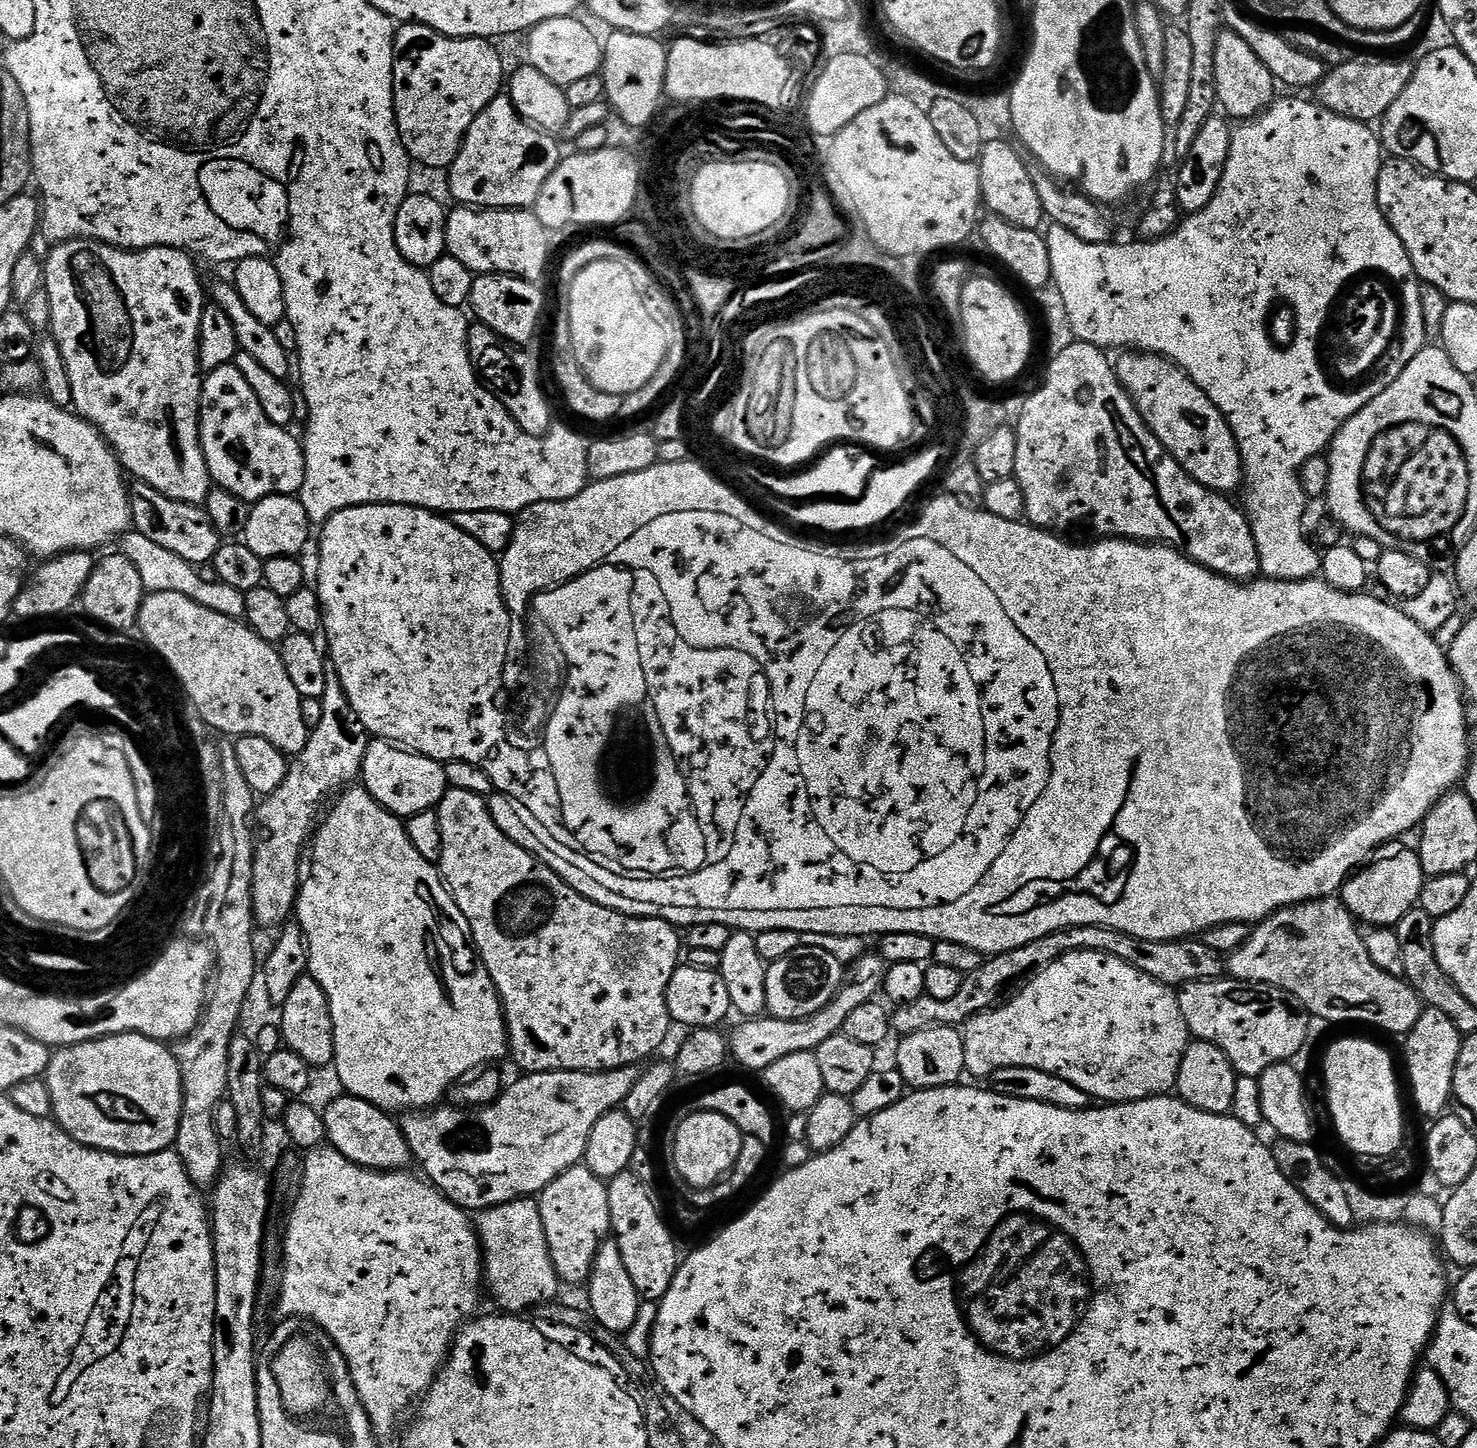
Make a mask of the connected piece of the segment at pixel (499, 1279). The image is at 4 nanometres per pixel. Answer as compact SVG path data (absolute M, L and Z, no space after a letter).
M525 1198L499 1204L493 1208L485 1208L475 1217L474 1227L480 1237L482 1253L482 1280L492 1291L496 1299L497 1309L508 1314L524 1314L539 1304L557 1299L556 1291L562 1288L560 1275L556 1273L554 1262L550 1258L550 1250L546 1242L546 1230L542 1230L542 1214L539 1203L535 1199Z

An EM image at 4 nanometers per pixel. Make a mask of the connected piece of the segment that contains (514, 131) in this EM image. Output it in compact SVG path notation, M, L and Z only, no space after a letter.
M501 94L493 98L490 106L474 118L460 148L458 158L452 163L448 176L448 188L452 191L455 203L460 206L475 206L481 210L528 210L533 207L550 174L559 166L562 151L556 145L555 135L541 132L518 114L511 96Z

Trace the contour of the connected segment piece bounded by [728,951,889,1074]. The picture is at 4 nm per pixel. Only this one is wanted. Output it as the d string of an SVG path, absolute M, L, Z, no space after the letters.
M875 951L860 956L851 965L847 965L844 974L844 983L836 990L833 998L822 1010L818 1010L812 1016L806 1016L799 1020L780 1020L771 1014L761 1015L759 1018L744 1018L740 1025L733 1030L728 1040L728 1050L731 1059L737 1060L748 1072L762 1074L774 1062L782 1058L790 1058L790 1054L802 1054L803 1052L815 1053L822 1042L826 1042L832 1036L839 1036L844 1031L846 1018L850 1018L853 1010L858 1006L873 1003L878 993L884 987L884 979L888 973L889 965Z

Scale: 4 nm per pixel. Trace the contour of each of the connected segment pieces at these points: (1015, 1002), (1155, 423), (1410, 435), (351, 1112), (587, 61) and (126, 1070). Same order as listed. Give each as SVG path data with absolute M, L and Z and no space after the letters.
M1067 952L1062 958L1058 958L1050 966L1046 966L1046 970L1042 970L1038 975L1032 977L1007 1002L973 1016L967 1024L963 1025L962 1035L964 1037L964 1066L969 1077L972 1075L988 1078L993 1072L1003 1068L1026 1066L1034 1070L1042 1070L1046 1074L1054 1074L1058 1078L1066 1078L1066 1082L1072 1082L1074 1086L1078 1086L1078 1090L1086 1090L1086 1094L1093 1101L1110 1104L1125 1104L1171 1093L1176 1086L1184 1052L1190 1043L1190 1033L1182 1018L1179 995L1168 985L1150 978L1142 970L1122 962L1122 958L1111 956L1109 952Z
M1128 350L1119 361L1115 361L1116 376L1120 380L1128 397L1136 404L1136 409L1143 416L1148 429L1162 442L1164 447L1174 459L1195 478L1202 486L1206 486L1212 492L1232 494L1236 487L1241 487L1245 479L1244 464L1240 460L1240 450L1236 445L1236 435L1233 434L1226 418L1210 402L1208 395L1189 378L1187 372L1179 364L1171 360L1157 356L1151 352Z
M1400 420L1386 428L1382 428L1378 434L1372 436L1366 456L1362 460L1362 468L1358 472L1358 482L1362 482L1362 494L1366 500L1366 508L1370 518L1374 518L1374 528L1382 528L1382 534L1390 536L1390 504L1394 496L1394 484L1398 480L1400 468L1406 464L1414 448L1420 446L1422 436L1456 436L1448 426L1426 422L1426 420Z
M343 1094L330 1103L322 1115L327 1143L339 1150L350 1162L363 1168L372 1168L376 1172L398 1172L413 1163L412 1152L408 1148L404 1132L399 1123L383 1108L357 1096Z
M575 15L562 18L550 18L537 28L527 33L528 60L531 67L536 68L552 84L566 89L570 82L578 82L582 78L597 75L602 68L602 40L596 37Z
M123 1032L121 1036L103 1036L101 1040L62 1048L48 1063L47 1080L48 1096L56 1111L54 1119L79 1144L119 1156L149 1156L175 1145L184 1091L180 1067L167 1043L152 1040L144 1032Z

